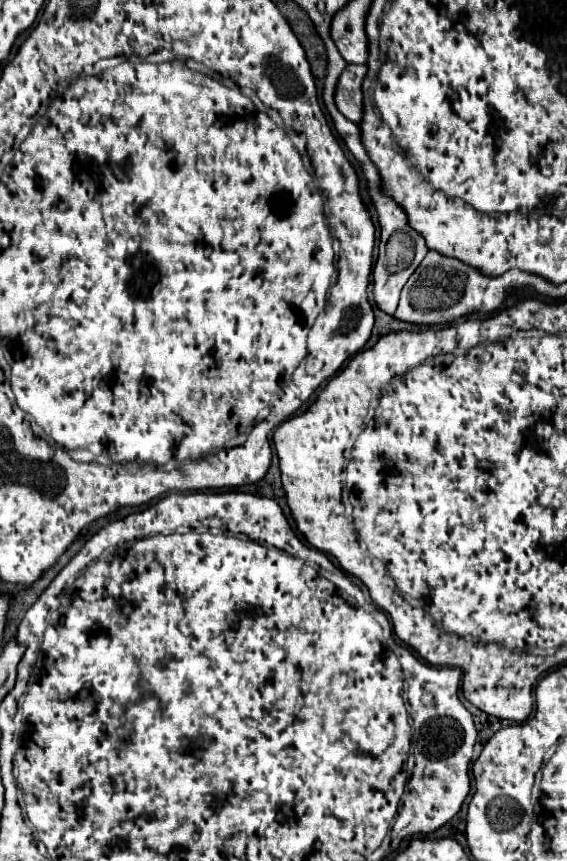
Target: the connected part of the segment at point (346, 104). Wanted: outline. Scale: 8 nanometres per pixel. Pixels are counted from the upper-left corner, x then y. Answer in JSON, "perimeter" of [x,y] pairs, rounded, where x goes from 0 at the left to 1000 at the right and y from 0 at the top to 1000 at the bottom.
{"perimeter":[[[616,75],[598,89],[591,106],[591,120],[598,129],[630,145],[640,141],[640,92],[647,87],[647,75]]]}

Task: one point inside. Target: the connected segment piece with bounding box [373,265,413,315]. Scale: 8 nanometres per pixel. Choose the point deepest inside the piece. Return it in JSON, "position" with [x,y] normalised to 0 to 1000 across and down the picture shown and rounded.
{"position":[681,332]}

